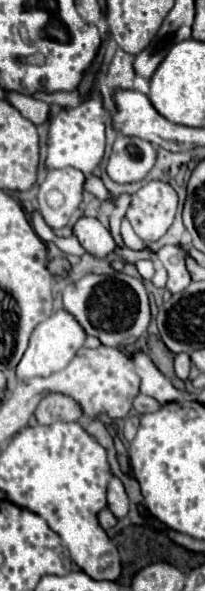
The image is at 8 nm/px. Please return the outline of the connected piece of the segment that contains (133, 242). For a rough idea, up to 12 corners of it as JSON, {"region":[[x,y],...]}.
{"region":[[122,220],[122,238],[128,248],[144,250],[142,242],[132,230],[130,222]]}

